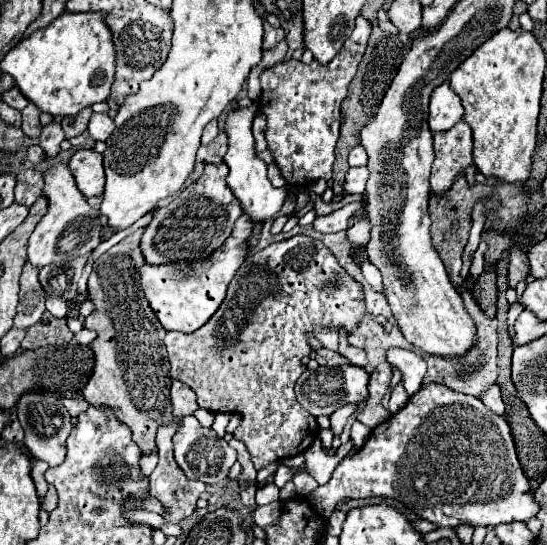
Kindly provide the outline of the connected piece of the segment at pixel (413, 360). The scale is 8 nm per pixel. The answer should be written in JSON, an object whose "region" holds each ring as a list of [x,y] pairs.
{"region":[[[390,348],[386,352],[386,360],[400,368],[408,394],[410,396],[416,394],[420,390],[424,374],[426,374],[426,362],[422,360],[422,356],[412,350],[404,350],[404,348]]]}

